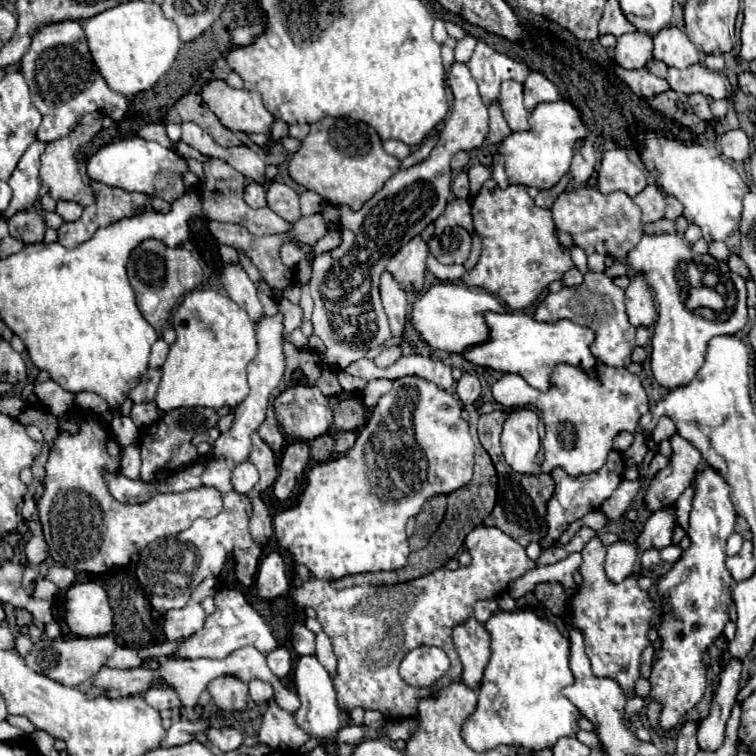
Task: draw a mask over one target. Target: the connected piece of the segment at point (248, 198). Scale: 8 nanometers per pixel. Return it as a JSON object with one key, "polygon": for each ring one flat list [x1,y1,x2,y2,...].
{"polygon":[[251,182,245,186,245,202,251,206,251,208,265,208,267,202,265,202,265,188,257,182]]}

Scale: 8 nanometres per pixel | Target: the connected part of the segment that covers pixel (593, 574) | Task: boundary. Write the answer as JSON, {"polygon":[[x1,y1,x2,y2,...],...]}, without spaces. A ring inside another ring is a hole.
{"polygon":[[593,536,581,550,583,564,579,568,583,576,583,586,577,588,571,598,571,616,573,626,579,628,585,636,585,650,591,660,593,672,597,676,613,678,621,684,627,696,633,696,635,680,639,674,639,656,647,646,649,622,653,616,653,600,647,592,637,586,637,576,629,576,621,584,611,584,605,576,605,546,599,542,599,536]]}

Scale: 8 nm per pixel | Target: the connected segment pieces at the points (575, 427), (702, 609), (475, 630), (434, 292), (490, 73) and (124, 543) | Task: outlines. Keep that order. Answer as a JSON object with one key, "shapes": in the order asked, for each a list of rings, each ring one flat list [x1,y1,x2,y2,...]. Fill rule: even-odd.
{"shapes":[[[559,364,553,372,553,386,549,392,525,390,523,378,503,374,493,384,493,398,507,408,539,408,547,428,545,460,539,468,527,470,527,474,549,474,555,468,563,468,569,476,583,476,597,472,611,452,613,438,621,432,635,432,637,422,649,410,649,400,639,376,629,374,625,368,599,366,599,382,589,378,589,372]],[[703,466,697,474,687,530,691,544,673,568,657,582,659,600,669,608,669,612,663,608,661,626,657,630,663,646,655,650,653,656,649,698,661,704,659,726,665,732,673,730,685,714,697,706,707,690,707,666,703,662,703,654,723,634,723,628,729,622,729,608,733,604,731,592,735,588,735,580,725,568,725,540,733,532,733,526,735,506,729,496,729,486,719,472]],[[469,618,467,622,453,628,453,642,463,664,461,682,467,684,471,690,479,690,483,670,487,666,487,660,491,658,489,632,479,620]],[[439,282,439,284,433,284,425,294,417,298,411,320,413,320,413,328,431,348,463,354,467,348,489,340,489,328,483,316,487,310,507,312,505,306,501,306,501,302,483,288,475,290,463,284]],[[479,42,471,60,467,62,485,106,491,106,499,98,499,86,503,80,517,80,523,82,529,74,527,64,517,62,493,48,485,42]],[[77,410,75,420,79,424,77,432,71,434,67,430,59,430,51,452,47,460,47,476,43,480,45,492,37,500,37,510,39,510,39,522,43,526,43,536,47,542,49,556,67,568,73,568,75,572,89,572,89,574,103,574,113,566,125,566,129,564,131,556,143,550,147,544,161,536,171,536,187,530,195,518,213,518,221,512,223,502,221,494,215,488,195,488,179,494,157,494,145,504,121,504,117,502,109,490,107,482,103,476,103,468,117,468,121,470,121,448,117,440,113,438,111,426,97,414,89,410]]]}

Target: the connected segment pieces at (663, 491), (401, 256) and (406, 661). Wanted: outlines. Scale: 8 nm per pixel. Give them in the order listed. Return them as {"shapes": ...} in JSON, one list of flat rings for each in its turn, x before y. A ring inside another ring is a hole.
{"shapes":[[[673,434,671,438,673,456,667,468,655,474,655,478,649,482,645,490,645,506,651,512,669,508,675,504,675,500,683,494,683,490,691,484,695,470,701,462,701,454,679,434]],[[417,236,387,262,385,270,395,276,397,284,403,284,405,292,421,292,427,272,425,258,427,244,421,240,421,236]],[[419,646,401,660,399,674,409,686,433,686,449,672,449,658,441,648]]]}

